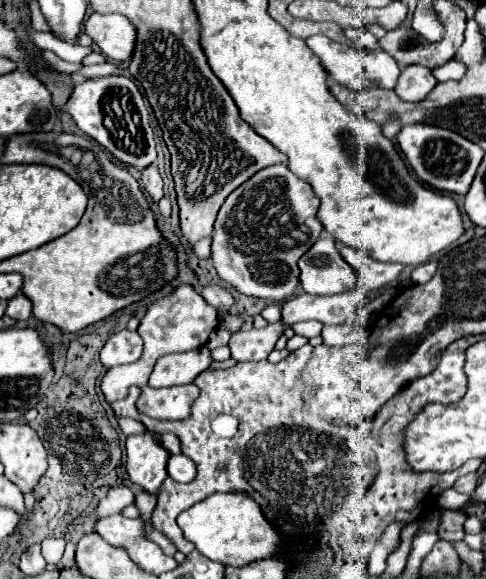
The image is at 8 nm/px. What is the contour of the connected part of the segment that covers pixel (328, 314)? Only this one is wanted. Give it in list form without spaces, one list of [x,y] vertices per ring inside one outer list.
[[[362,291],[334,295],[334,297],[312,297],[308,293],[294,295],[282,305],[280,321],[284,321],[284,325],[288,327],[310,319],[316,319],[324,325],[342,325],[350,317],[354,317],[362,301],[364,301]]]

